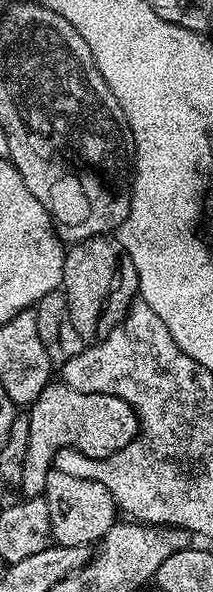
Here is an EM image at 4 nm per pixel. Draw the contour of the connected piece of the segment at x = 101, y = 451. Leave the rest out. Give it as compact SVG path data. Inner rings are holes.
M60 379L53 380L42 391L42 395L38 395L26 415L30 419L30 439L26 443L26 459L22 459L22 483L19 487L19 492L24 497L38 497L43 494L46 475L52 468L52 460L54 455L58 455L58 451L78 447L80 452L90 459L112 459L140 435L140 420L130 403L126 403L126 399L118 399L114 395L74 391L74 387L65 385Z

